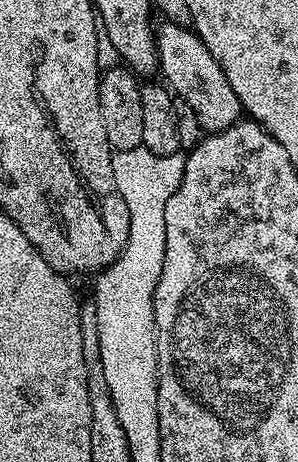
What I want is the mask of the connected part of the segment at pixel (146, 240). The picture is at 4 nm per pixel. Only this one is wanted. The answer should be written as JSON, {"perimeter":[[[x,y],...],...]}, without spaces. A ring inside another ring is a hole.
{"perimeter":[[[143,145],[112,155],[114,183],[121,192],[129,211],[129,246],[165,246],[165,206],[180,186],[187,163],[186,151],[161,157],[149,152]]]}

